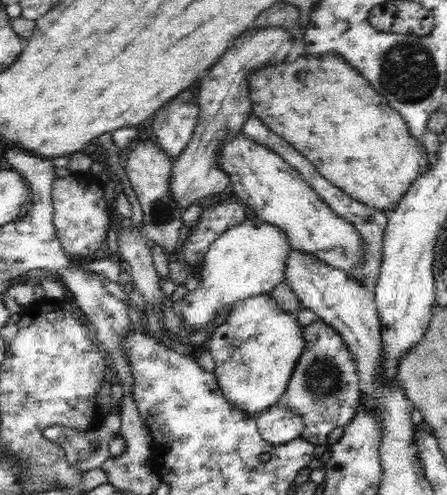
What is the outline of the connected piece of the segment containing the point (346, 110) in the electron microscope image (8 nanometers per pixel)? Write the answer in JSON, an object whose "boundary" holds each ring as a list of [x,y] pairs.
{"boundary":[[[326,52],[324,54],[324,58],[314,58],[311,54],[301,55],[300,58],[296,58],[294,62],[288,62],[288,64],[280,64],[278,62],[278,66],[272,66],[272,68],[256,68],[254,72],[247,77],[248,85],[250,85],[250,99],[252,100],[253,104],[253,113],[273,132],[276,133],[278,136],[281,136],[284,140],[288,141],[298,152],[302,153],[317,169],[318,172],[329,180],[334,186],[340,188],[344,192],[348,193],[348,196],[351,196],[354,200],[359,200],[373,208],[374,210],[394,210],[394,206],[398,204],[398,200],[402,200],[403,193],[406,192],[408,188],[410,188],[410,184],[412,181],[415,180],[416,177],[419,176],[420,173],[426,172],[428,166],[431,164],[431,161],[428,159],[424,150],[422,150],[421,140],[414,139],[412,135],[408,132],[408,127],[406,126],[406,121],[402,118],[402,115],[398,114],[398,111],[395,111],[394,108],[391,108],[387,104],[387,100],[381,95],[376,92],[376,89],[364,78],[353,66],[350,66],[342,57],[336,56],[333,52]]]}

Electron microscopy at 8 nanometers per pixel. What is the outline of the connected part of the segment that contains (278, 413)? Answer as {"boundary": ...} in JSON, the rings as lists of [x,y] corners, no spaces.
{"boundary":[[[282,395],[277,403],[261,412],[257,416],[257,423],[263,441],[272,446],[282,447],[302,437],[304,424],[286,406],[286,395]]]}

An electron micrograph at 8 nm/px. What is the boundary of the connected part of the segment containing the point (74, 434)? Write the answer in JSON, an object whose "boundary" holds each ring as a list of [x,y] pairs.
{"boundary":[[[112,409],[96,430],[49,427],[43,436],[64,448],[66,459],[73,468],[86,472],[100,467],[106,459],[111,458],[109,443],[112,438],[119,436],[120,430],[120,411]]]}

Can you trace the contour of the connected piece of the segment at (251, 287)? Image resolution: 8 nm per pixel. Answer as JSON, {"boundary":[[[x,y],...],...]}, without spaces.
{"boundary":[[[258,217],[245,218],[232,228],[223,232],[210,244],[202,267],[202,284],[194,292],[188,292],[178,308],[182,322],[186,326],[206,326],[216,310],[224,306],[240,303],[252,296],[271,293],[283,282],[286,258],[290,256],[291,246],[284,231]]]}

